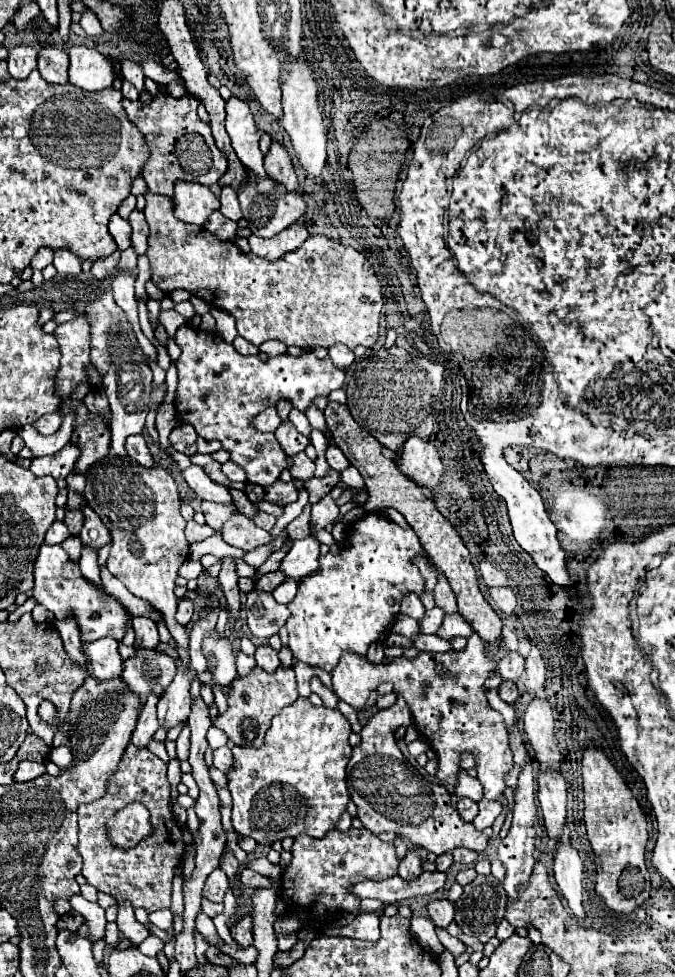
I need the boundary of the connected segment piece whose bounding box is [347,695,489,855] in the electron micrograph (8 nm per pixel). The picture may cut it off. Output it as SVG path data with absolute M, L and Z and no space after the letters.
M397 695L393 707L383 709L369 719L361 731L361 745L353 749L347 765L347 787L357 805L357 817L363 827L373 835L393 831L407 843L415 843L415 847L423 847L435 855L449 853L457 847L483 853L489 837L485 837L483 831L477 831L473 823L465 823L459 817L443 785L427 781L411 763L405 761L393 737L395 729L405 725L411 725L411 711L405 699Z

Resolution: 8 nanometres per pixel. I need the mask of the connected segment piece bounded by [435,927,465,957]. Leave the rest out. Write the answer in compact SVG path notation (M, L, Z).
M435 927L435 931L437 931L437 937L439 937L441 945L443 945L445 949L449 949L455 957L457 957L457 955L461 955L461 953L465 951L465 945L463 945L457 937L451 937L445 929L439 929L439 927Z

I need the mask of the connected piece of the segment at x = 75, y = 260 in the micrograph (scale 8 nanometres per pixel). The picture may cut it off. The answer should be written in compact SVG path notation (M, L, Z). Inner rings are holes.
M57 249L55 251L55 259L53 259L53 265L59 273L63 275L77 275L81 273L81 259L77 255L73 255L69 249Z

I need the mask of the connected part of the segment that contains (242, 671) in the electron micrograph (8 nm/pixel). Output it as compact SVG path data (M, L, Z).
M239 651L239 653L237 653L237 673L239 673L239 675L247 675L253 667L255 667L253 655L245 655L243 651Z

